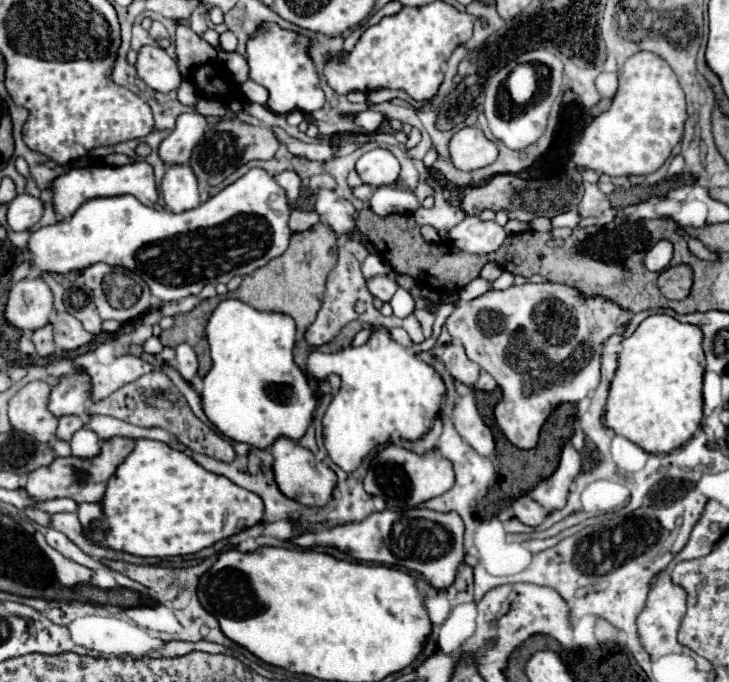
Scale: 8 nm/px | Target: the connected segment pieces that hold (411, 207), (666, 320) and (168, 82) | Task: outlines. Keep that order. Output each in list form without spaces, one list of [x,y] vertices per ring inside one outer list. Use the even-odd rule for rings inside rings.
[[[380,186],[374,190],[374,194],[370,198],[370,208],[378,216],[388,216],[394,212],[412,214],[420,208],[420,202],[416,200],[414,192],[410,192],[410,190],[400,190],[396,186]]]
[[[668,314],[648,316],[630,338],[622,340],[618,370],[610,384],[604,412],[606,426],[652,454],[668,454],[690,440],[702,422],[702,376],[706,360],[702,338],[702,330],[694,324],[682,324]]]
[[[144,46],[138,52],[136,70],[138,70],[138,76],[146,82],[146,86],[150,86],[156,92],[178,90],[182,82],[182,74],[176,62],[162,48]]]

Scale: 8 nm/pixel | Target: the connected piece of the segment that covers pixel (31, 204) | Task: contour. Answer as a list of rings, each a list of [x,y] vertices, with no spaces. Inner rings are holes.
[[[20,194],[10,202],[8,208],[8,228],[12,232],[22,232],[34,226],[42,216],[42,202],[30,194]]]

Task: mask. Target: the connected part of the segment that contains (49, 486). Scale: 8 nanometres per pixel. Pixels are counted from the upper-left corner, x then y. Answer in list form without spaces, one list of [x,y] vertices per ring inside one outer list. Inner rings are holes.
[[[110,438],[102,442],[102,454],[92,460],[80,460],[74,456],[56,458],[50,466],[38,468],[36,472],[28,474],[26,492],[38,502],[54,500],[54,498],[72,498],[76,502],[100,502],[104,498],[108,480],[116,474],[116,468],[128,458],[134,446],[136,442],[132,438]]]

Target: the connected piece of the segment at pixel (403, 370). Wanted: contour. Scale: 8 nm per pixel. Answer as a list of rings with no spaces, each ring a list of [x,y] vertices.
[[[376,330],[372,332],[370,340],[360,348],[344,348],[336,354],[324,354],[324,352],[312,352],[308,356],[306,374],[314,380],[323,379],[328,374],[338,374],[342,378],[342,386],[334,400],[330,402],[326,416],[324,416],[324,446],[328,450],[328,456],[334,464],[338,464],[346,472],[354,472],[362,460],[370,454],[372,448],[392,442],[394,432],[400,436],[400,440],[420,440],[426,436],[426,432],[432,428],[434,420],[438,418],[442,410],[442,402],[446,398],[446,386],[438,372],[422,362],[416,354],[408,352],[404,346],[394,342],[386,332]]]

